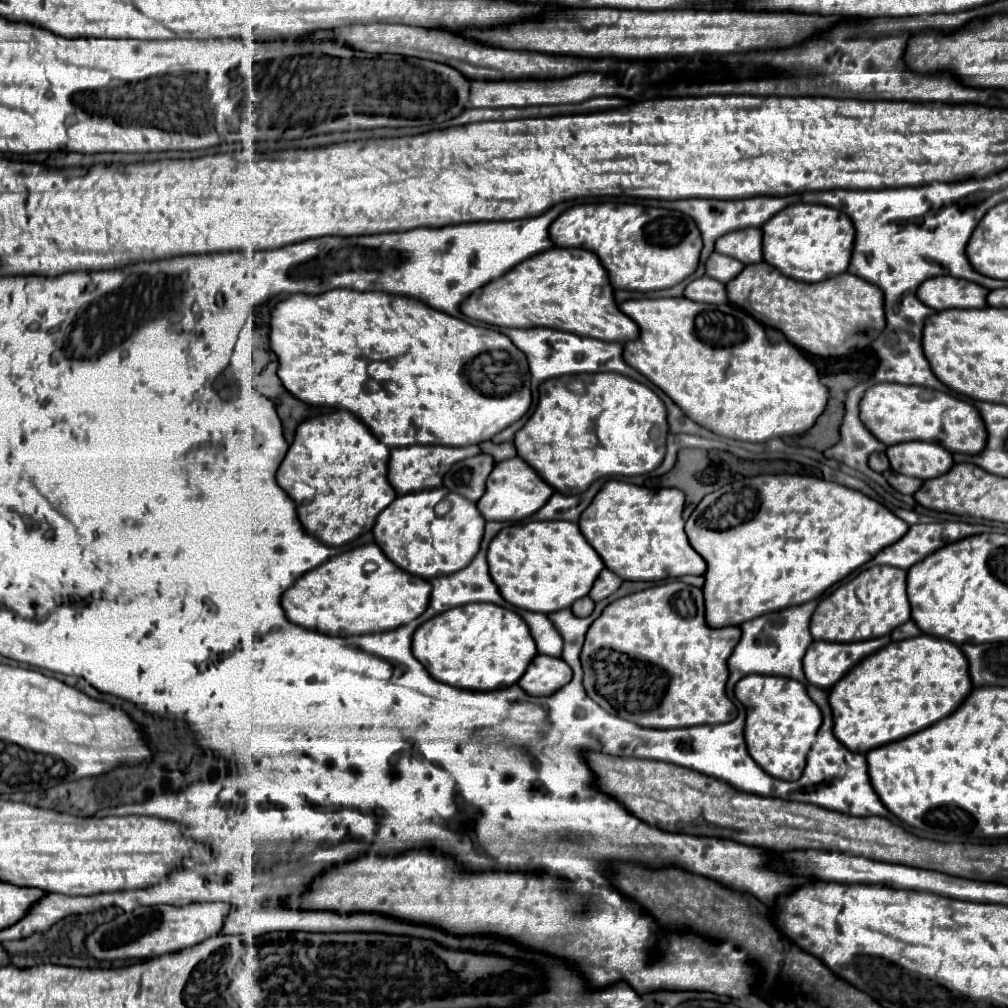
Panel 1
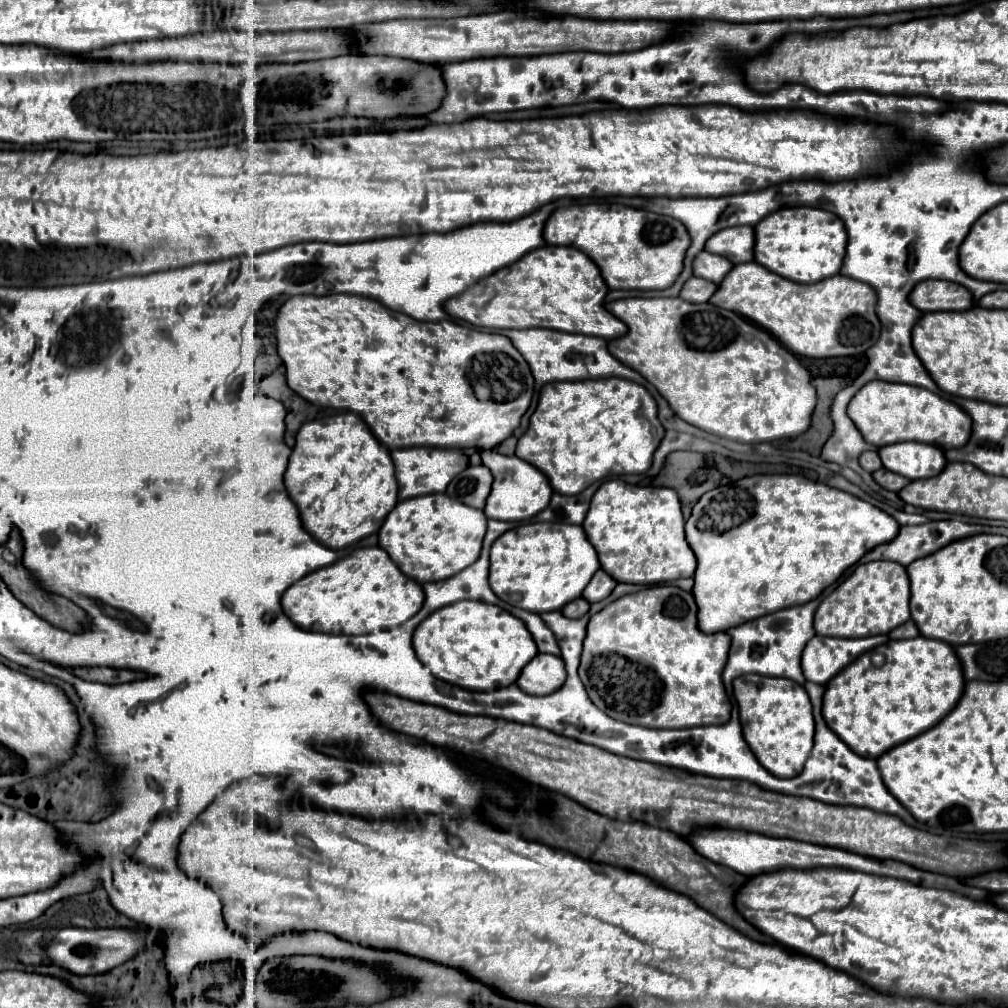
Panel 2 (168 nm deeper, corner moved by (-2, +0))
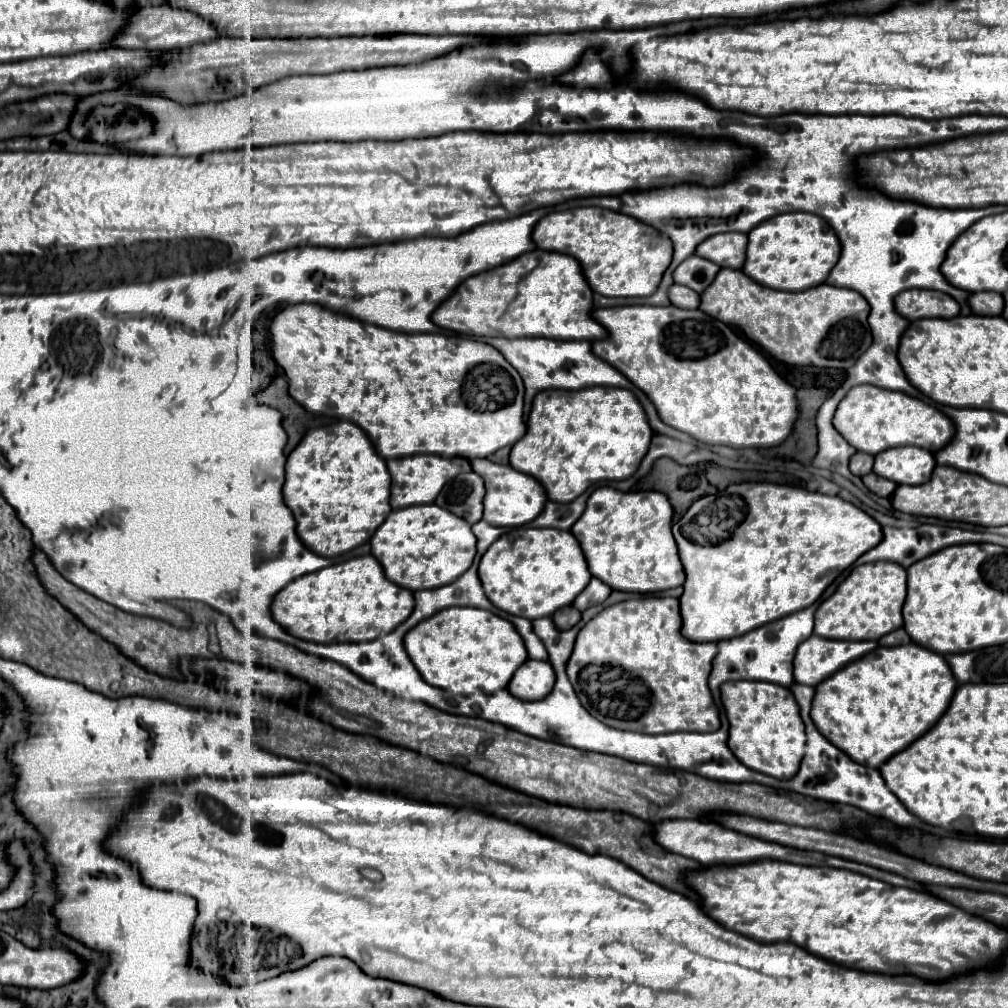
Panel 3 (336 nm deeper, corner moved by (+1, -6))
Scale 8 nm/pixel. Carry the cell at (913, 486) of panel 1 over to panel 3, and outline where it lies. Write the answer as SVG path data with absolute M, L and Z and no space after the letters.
M876 473L864 475L862 481L864 481L864 485L866 485L872 493L876 493L878 497L890 497L890 495L894 493L894 489L896 489L896 483L894 483L894 481L888 481L888 479L884 479L884 477L878 477Z

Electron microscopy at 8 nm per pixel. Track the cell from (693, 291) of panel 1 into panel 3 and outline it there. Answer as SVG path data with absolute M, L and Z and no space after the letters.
M672 285L668 291L668 299L672 305L680 307L680 309L696 309L700 303L700 295L694 293L692 289L684 287L684 285Z

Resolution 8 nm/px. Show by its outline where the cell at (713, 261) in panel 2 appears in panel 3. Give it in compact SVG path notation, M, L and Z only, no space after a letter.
M690 255L674 271L674 283L686 285L686 287L694 289L696 293L702 293L714 281L718 269L720 267L716 263L712 263L708 259L702 259L698 255Z

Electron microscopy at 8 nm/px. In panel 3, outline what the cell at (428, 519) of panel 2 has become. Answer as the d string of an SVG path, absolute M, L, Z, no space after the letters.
M412 505L396 509L372 535L372 555L380 561L386 577L410 591L436 589L456 581L476 555L476 537L466 521L446 513L438 505Z

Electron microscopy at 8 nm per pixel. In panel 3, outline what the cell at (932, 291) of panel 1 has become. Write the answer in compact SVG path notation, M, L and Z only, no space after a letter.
M908 289L898 293L894 307L908 321L924 317L956 317L960 313L958 303L950 295L926 289Z

